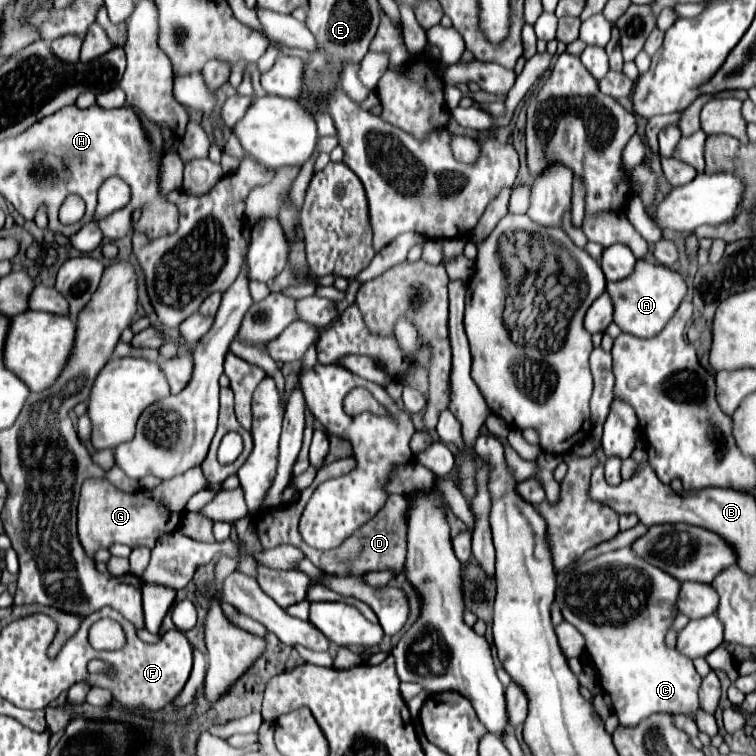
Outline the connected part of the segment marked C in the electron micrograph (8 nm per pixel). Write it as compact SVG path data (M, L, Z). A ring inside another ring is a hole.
M631 548L607 552L595 560L589 560L587 564L567 568L557 586L555 602L559 604L563 618L585 636L587 652L599 672L601 688L611 694L613 710L619 716L621 726L635 726L653 712L685 714L695 720L695 714L699 710L697 692L701 686L701 676L687 656L679 654L675 648L665 646L667 628L677 616L677 594L679 580L637 558Z

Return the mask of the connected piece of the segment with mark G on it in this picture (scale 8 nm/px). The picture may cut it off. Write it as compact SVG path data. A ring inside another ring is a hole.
M191 468L185 474L161 482L153 490L137 490L123 492L117 490L111 482L103 480L85 480L79 498L79 540L89 556L93 556L99 548L109 548L111 544L127 544L129 548L147 546L153 548L159 536L167 532L175 532L179 528L181 516L185 514L185 506L193 494L209 488L201 468Z

